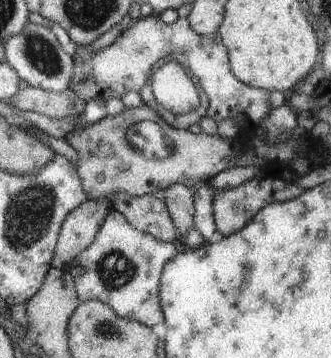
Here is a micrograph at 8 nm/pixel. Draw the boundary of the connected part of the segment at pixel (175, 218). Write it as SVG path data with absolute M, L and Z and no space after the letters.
M170 185L164 191L163 203L174 224L178 238L182 240L189 230L194 229L193 192L184 185Z

